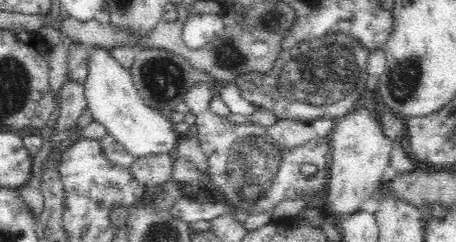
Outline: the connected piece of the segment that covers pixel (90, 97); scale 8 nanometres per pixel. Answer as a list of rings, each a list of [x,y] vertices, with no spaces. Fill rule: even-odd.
[[[92,47],[87,51],[88,73],[82,85],[94,121],[106,127],[108,134],[134,158],[174,152],[180,137],[174,129],[175,125],[161,112],[142,102],[130,70],[111,56],[110,49]]]

